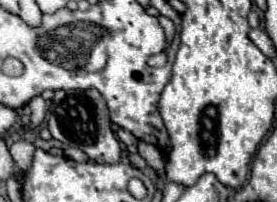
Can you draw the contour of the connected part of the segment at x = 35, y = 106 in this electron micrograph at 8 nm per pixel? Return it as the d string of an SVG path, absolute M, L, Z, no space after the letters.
M36 96L36 98L30 100L28 106L32 108L32 124L30 124L30 128L36 128L36 126L44 120L44 114L46 114L46 102L44 102L44 98Z

